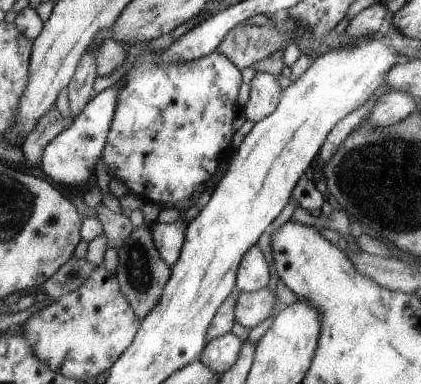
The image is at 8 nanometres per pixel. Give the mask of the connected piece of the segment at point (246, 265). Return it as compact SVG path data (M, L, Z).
M255 245L242 256L241 266L237 272L236 291L252 293L265 289L269 280L269 264L263 258L258 245Z

